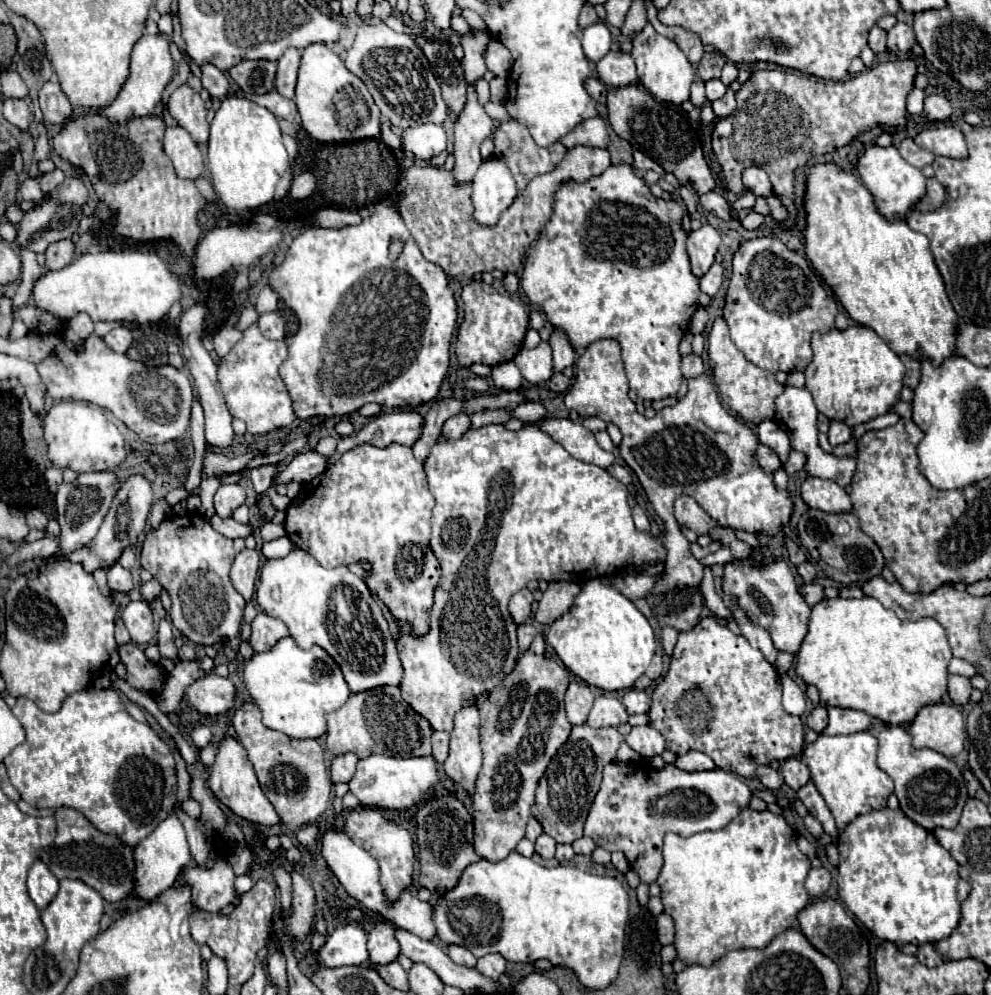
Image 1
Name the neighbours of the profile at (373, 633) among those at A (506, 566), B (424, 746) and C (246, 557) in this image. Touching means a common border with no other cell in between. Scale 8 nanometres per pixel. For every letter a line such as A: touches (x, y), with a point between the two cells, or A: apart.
A: touches (400, 662)
B: touches (375, 686)
C: touches (257, 580)

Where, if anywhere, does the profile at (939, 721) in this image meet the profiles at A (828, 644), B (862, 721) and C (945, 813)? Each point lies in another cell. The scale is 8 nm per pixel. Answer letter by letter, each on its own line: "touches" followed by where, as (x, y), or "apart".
A: touches (921, 708)
B: apart
C: touches (925, 747)

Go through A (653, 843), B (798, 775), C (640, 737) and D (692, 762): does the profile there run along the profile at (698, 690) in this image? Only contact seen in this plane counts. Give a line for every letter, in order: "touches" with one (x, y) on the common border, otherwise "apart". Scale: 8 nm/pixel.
A: touches (734, 772)
B: touches (790, 758)
C: touches (659, 732)
D: touches (702, 752)

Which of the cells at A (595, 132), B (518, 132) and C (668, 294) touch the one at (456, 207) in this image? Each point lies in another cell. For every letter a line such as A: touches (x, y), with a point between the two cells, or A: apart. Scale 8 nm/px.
A: touches (587, 145)
B: touches (545, 172)
C: touches (551, 210)

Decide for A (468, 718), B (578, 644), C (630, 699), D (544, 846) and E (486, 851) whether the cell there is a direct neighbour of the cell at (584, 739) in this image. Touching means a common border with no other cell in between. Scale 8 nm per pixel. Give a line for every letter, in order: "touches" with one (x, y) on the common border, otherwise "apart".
A: apart
B: apart
C: apart
D: touches (551, 836)
E: touches (546, 769)

